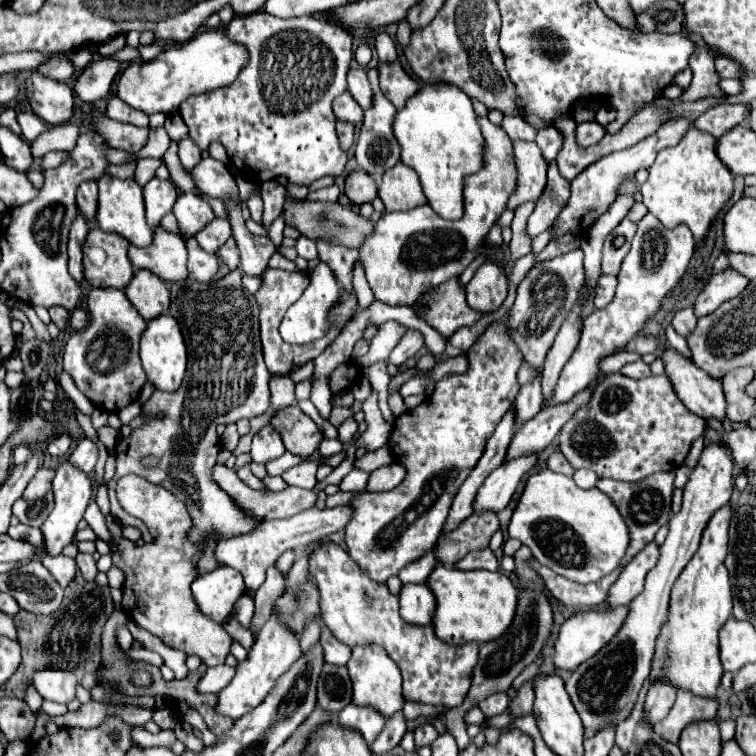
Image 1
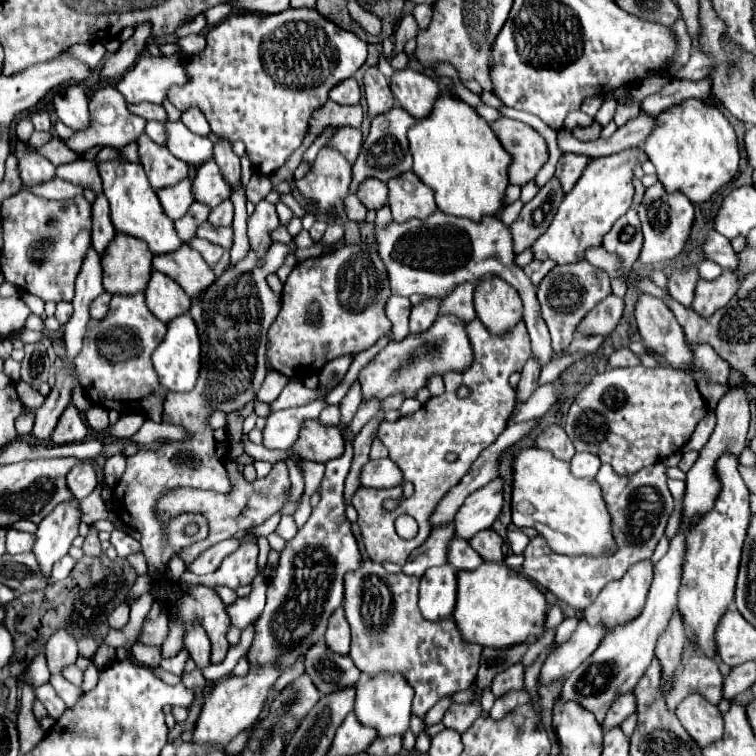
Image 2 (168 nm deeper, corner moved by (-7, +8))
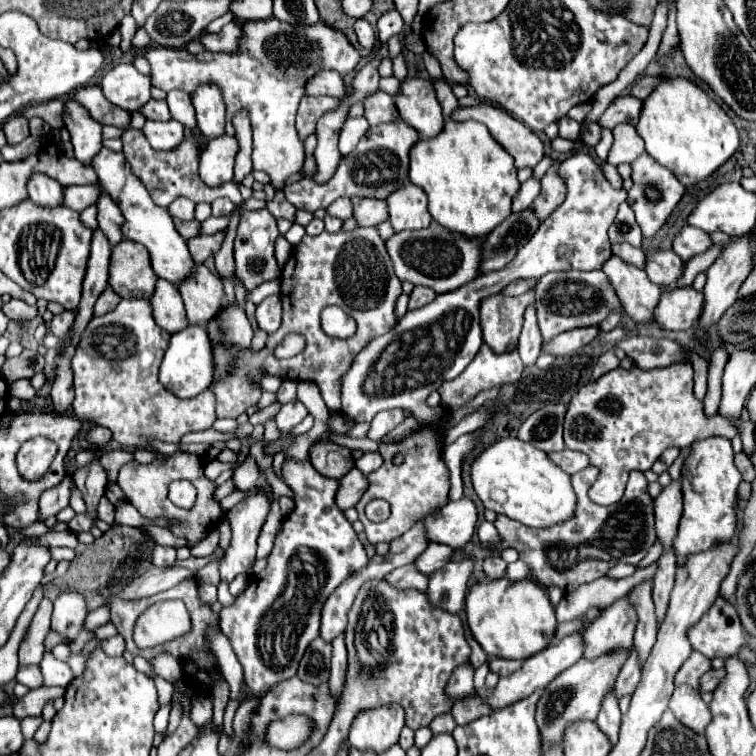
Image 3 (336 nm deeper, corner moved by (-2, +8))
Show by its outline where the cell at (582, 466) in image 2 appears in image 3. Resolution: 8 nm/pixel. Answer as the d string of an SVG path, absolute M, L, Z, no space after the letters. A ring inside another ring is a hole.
M564 448L564 450L558 452L558 454L548 454L548 458L550 458L558 468L562 468L566 474L570 474L570 476L576 474L576 472L580 472L580 470L584 470L586 466L590 466L586 454L576 452L576 450L568 450L568 448Z

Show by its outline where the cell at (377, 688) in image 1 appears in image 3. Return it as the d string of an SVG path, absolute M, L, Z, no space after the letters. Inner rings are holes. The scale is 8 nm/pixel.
M398 704L362 712L352 724L350 746L362 752L374 750L376 754L382 754L394 744L398 744L402 728L404 728L404 710Z

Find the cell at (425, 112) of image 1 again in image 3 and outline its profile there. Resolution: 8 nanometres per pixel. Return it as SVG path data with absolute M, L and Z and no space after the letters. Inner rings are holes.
M446 120L444 130L436 138L420 140L410 152L410 182L426 192L428 212L440 226L464 234L468 238L484 238L486 234L490 234L490 230L504 222L512 214L512 198L520 190L514 160L480 122L458 124Z

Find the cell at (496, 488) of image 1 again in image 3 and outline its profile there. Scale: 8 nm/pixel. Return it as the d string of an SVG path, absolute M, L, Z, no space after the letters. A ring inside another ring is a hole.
M462 498L458 502L448 502L438 514L428 516L424 522L424 532L428 542L462 548L474 534L476 522L476 506L472 500Z

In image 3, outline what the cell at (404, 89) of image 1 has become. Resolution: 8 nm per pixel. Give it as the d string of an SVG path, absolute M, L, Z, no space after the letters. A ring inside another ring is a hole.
M406 78L396 94L396 108L400 118L414 126L420 136L434 138L444 126L442 108L436 100L432 82L424 78Z

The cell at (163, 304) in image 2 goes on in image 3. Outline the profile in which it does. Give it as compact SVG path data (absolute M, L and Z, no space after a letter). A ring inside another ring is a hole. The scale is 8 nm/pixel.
M160 278L158 284L156 284L156 292L150 298L150 302L152 302L152 308L154 308L156 324L160 328L164 328L166 332L174 334L174 332L184 330L188 326L184 302L180 298L176 284Z

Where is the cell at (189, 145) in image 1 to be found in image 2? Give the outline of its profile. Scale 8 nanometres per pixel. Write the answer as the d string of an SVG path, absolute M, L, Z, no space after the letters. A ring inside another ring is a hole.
M197 108L187 110L187 112L181 116L181 122L183 122L193 134L199 134L199 136L203 136L203 138L207 138L207 136L211 134L211 128L209 128L203 112L197 110Z

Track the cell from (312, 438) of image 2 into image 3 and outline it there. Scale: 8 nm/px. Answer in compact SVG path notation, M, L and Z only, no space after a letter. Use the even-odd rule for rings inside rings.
M316 442L310 448L310 462L312 466L326 478L340 480L344 474L356 466L352 452L348 448L342 448L332 442Z

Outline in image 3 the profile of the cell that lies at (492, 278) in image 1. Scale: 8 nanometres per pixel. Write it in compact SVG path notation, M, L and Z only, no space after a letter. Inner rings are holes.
M534 288L516 298L496 294L482 302L480 324L482 324L484 342L496 354L506 354L506 350L516 350L518 336L522 330L524 310L532 302L534 302Z

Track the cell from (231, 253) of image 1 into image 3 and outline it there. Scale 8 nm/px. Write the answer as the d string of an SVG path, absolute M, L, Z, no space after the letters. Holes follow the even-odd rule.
M174 218L174 224L176 224L176 230L180 232L180 236L186 238L186 240L192 238L192 236L196 236L198 230L200 230L200 222L184 222L184 220Z

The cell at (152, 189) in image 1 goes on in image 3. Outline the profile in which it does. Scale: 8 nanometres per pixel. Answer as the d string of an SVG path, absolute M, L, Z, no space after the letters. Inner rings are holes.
M178 198L170 204L168 212L180 220L194 220L194 208L196 208L196 204L190 202L188 198Z

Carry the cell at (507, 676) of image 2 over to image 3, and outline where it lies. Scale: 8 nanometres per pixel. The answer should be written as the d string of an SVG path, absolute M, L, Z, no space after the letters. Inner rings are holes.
M490 658L490 670L496 672L498 676L510 676L514 670L518 670L522 666L522 662L518 660L506 660L506 658Z

